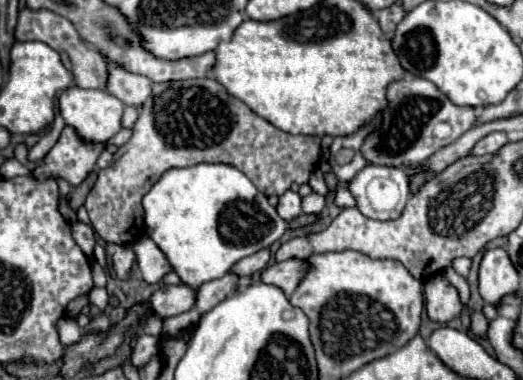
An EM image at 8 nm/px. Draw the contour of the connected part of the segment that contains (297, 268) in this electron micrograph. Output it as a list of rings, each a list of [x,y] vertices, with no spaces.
[[[290,258],[284,262],[276,262],[274,266],[268,266],[262,272],[262,282],[280,286],[288,296],[294,294],[296,286],[302,282],[302,278],[308,274],[310,264],[302,258]]]

